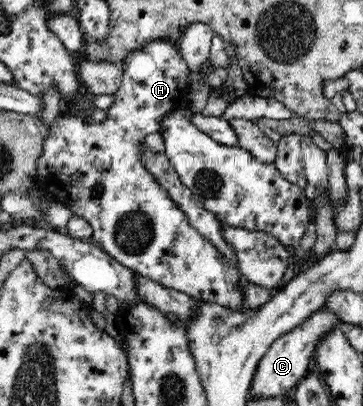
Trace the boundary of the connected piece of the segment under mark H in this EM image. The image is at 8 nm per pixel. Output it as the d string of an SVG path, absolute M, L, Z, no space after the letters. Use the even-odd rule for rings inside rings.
M169 39L154 40L144 47L129 51L123 61L123 76L119 90L113 95L113 104L102 123L87 123L81 112L71 114L62 108L43 142L43 154L37 160L35 188L50 199L63 202L72 215L83 217L91 225L95 244L115 261L136 274L155 280L158 284L183 292L196 301L219 304L231 311L242 311L244 292L240 288L240 272L217 250L210 240L197 231L179 205L143 166L141 152L147 135L159 133L163 117L186 107L190 70L179 47Z

